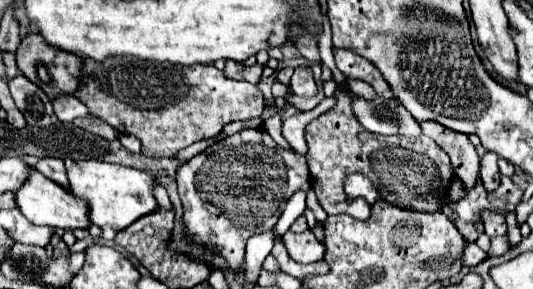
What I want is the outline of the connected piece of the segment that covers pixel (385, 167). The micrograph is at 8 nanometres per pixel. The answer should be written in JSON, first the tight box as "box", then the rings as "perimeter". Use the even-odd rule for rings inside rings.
{"box":[305,91,453,215],"perimeter":[[[337,91],[337,105],[333,109],[329,109],[327,113],[319,115],[317,119],[313,119],[307,129],[305,129],[305,139],[309,145],[309,173],[311,173],[311,185],[313,191],[317,195],[319,205],[323,207],[325,213],[329,215],[337,215],[339,213],[339,203],[343,201],[345,193],[343,193],[343,177],[347,177],[347,173],[363,173],[365,177],[371,177],[371,181],[375,181],[375,189],[379,189],[379,193],[383,193],[383,201],[401,209],[419,209],[419,211],[443,211],[443,201],[439,201],[439,193],[443,193],[443,189],[447,189],[447,185],[451,185],[451,177],[453,177],[453,169],[449,163],[447,153],[429,137],[403,137],[403,135],[375,135],[365,131],[357,119],[353,117],[351,111],[351,97],[345,91]],[[439,169],[445,169],[445,185],[443,185],[443,177],[439,177]]]}

